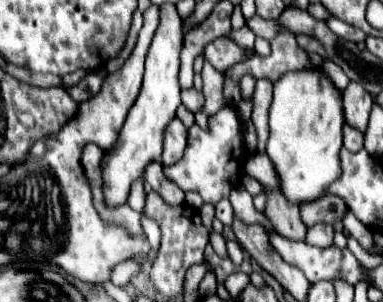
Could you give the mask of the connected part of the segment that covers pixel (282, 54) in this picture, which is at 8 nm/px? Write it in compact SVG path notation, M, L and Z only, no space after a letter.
M282 30L280 34L276 34L270 40L270 46L272 46L270 56L262 58L256 54L252 58L232 66L230 72L226 72L226 74L232 76L234 80L240 80L244 74L252 74L254 78L268 78L268 80L276 82L286 72L294 72L294 70L312 66L306 52L296 44L294 34L288 30Z

